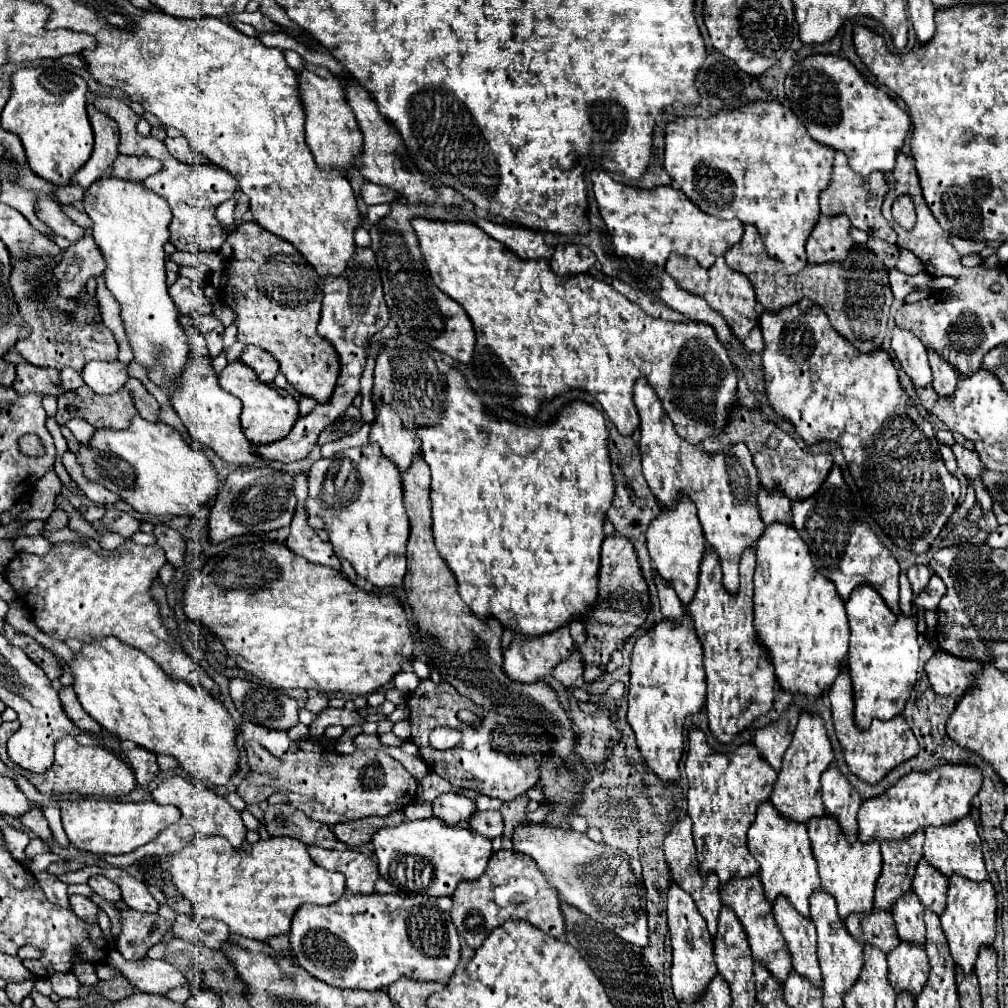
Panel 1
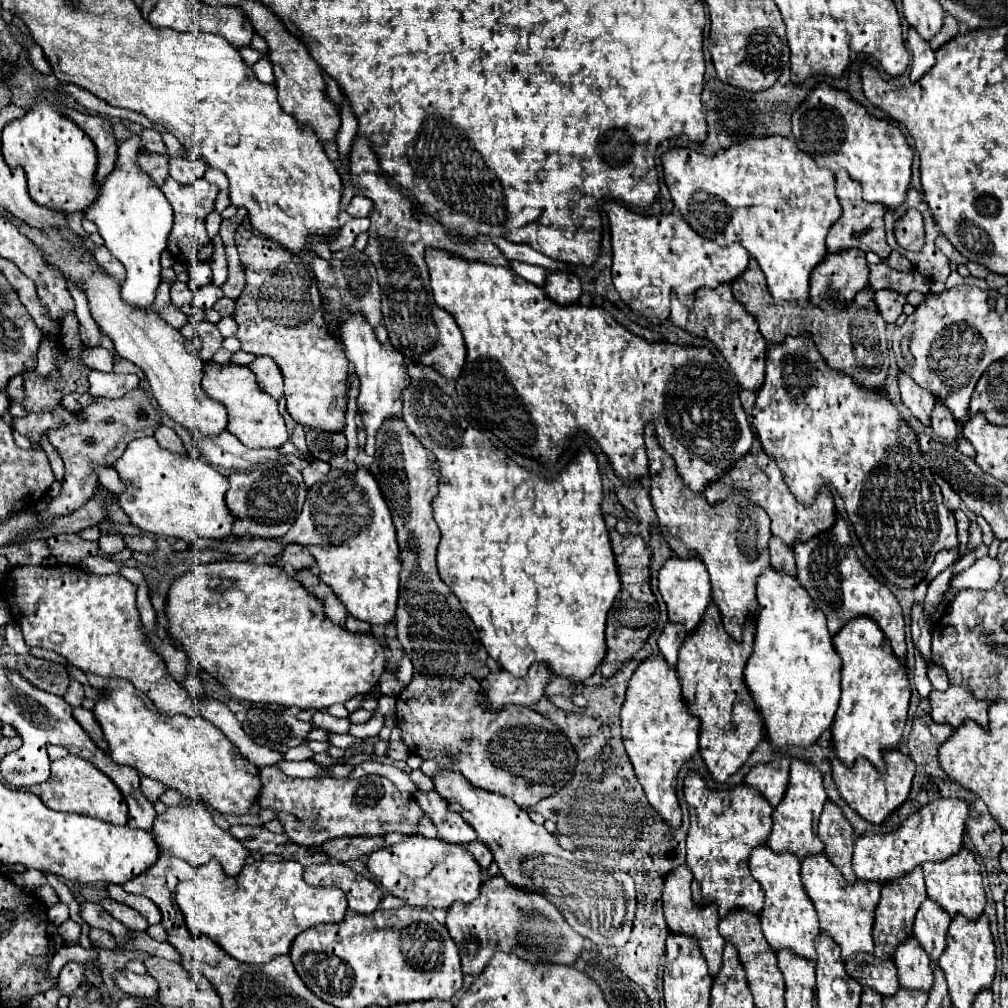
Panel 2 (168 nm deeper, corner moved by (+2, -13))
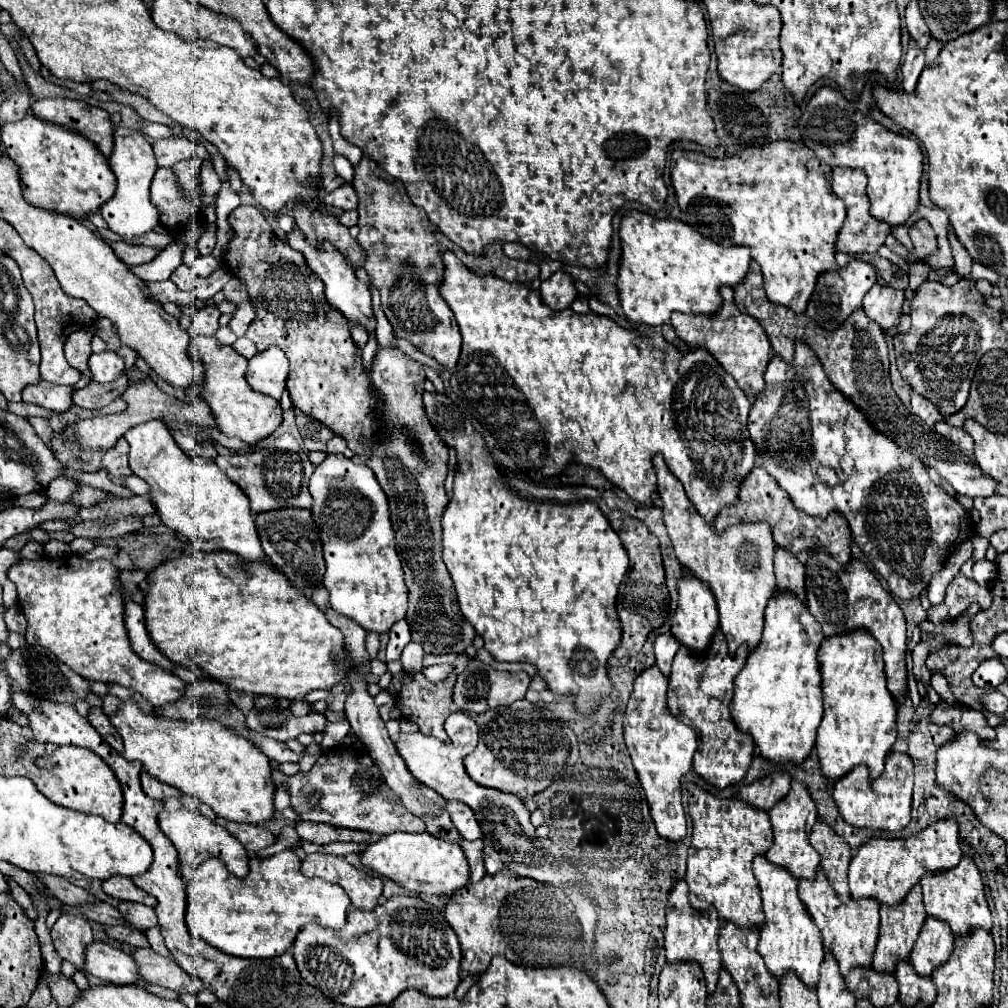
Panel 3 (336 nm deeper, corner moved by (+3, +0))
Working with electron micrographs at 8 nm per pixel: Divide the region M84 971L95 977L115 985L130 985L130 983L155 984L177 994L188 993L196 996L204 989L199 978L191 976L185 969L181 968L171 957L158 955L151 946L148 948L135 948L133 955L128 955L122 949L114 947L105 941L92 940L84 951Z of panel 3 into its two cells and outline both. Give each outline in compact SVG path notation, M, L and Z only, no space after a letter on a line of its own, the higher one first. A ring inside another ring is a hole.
M92 940L84 951L84 971L115 985L141 983L133 956L105 941Z
M151 946L148 948L135 948L133 960L139 972L141 983L155 984L177 994L188 993L196 996L204 989L199 978L191 976L181 968L171 957L158 955Z

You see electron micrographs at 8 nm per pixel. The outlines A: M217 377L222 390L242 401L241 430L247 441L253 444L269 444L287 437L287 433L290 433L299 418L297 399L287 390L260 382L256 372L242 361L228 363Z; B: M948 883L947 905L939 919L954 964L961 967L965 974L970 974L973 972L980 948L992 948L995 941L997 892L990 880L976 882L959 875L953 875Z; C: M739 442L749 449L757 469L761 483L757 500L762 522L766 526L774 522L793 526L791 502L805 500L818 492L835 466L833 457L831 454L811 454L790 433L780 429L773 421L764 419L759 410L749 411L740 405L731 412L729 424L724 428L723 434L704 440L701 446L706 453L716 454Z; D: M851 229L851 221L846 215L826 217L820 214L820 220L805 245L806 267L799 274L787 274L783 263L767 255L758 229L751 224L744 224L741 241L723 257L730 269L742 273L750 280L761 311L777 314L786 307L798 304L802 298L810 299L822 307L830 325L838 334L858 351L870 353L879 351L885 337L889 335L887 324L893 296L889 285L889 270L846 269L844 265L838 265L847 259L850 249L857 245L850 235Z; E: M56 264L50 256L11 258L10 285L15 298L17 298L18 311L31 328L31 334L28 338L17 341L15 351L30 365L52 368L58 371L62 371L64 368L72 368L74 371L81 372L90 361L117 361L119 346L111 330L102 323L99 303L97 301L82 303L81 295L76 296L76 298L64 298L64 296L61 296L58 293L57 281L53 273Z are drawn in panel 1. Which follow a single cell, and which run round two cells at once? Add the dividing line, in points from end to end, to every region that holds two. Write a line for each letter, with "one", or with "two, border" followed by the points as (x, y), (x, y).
A: one
B: one
C: two, border (761, 488), (767, 491), (778, 489), (790, 502)
D: two, border (837, 263), (822, 263), (807, 264)
E: one

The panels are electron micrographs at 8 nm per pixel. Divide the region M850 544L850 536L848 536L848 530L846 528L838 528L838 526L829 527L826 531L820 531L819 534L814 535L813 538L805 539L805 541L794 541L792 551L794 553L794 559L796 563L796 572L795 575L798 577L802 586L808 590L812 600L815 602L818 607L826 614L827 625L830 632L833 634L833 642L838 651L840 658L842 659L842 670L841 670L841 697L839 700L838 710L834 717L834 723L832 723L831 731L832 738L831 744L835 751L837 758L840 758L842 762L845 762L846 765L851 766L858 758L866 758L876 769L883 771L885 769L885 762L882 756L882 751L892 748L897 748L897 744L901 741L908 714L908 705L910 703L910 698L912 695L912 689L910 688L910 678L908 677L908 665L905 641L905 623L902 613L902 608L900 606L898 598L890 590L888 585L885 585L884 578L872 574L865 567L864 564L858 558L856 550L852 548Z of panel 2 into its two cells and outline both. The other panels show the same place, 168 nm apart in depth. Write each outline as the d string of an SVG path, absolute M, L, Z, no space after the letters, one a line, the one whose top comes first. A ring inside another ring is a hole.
M833 525L813 538L794 541L792 551L796 563L795 575L815 604L825 612L828 628L833 635L852 618L870 617L887 636L894 654L905 659L905 623L899 600L890 587L885 585L884 578L872 574L864 567L852 547L848 530Z
M870 617L852 618L833 635L833 642L842 659L841 697L831 727L835 755L848 766L863 757L883 771L882 751L897 748L907 721L912 695L907 659L894 654L887 636Z

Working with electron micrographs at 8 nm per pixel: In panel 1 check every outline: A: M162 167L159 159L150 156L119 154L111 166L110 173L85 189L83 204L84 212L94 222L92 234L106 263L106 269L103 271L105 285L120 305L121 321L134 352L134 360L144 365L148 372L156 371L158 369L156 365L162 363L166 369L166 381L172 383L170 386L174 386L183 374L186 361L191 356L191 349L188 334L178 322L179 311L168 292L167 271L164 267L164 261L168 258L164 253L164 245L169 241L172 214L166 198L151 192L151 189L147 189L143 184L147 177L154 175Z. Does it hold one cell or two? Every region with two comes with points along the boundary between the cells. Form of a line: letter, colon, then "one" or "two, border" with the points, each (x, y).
A: two, border (109, 174), (123, 179), (140, 180), (142, 182)

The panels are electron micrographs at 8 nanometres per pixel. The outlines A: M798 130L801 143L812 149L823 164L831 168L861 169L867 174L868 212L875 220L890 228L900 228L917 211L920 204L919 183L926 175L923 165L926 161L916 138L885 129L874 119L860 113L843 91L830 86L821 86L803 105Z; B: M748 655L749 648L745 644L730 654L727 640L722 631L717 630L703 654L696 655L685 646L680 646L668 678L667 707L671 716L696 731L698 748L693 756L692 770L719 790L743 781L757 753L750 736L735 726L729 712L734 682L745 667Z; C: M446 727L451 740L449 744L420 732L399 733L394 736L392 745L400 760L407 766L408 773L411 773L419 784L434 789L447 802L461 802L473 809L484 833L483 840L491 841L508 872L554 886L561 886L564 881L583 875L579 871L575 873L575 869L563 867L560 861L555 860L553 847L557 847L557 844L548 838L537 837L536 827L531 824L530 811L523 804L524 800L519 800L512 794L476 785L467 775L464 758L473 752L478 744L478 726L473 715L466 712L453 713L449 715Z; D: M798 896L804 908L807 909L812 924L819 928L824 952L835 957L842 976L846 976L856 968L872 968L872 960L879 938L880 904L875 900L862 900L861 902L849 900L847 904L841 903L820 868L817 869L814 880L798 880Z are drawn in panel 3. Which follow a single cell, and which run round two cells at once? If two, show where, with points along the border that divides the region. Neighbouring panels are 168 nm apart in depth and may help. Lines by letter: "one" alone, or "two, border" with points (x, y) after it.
A: one
B: one
C: one
D: one

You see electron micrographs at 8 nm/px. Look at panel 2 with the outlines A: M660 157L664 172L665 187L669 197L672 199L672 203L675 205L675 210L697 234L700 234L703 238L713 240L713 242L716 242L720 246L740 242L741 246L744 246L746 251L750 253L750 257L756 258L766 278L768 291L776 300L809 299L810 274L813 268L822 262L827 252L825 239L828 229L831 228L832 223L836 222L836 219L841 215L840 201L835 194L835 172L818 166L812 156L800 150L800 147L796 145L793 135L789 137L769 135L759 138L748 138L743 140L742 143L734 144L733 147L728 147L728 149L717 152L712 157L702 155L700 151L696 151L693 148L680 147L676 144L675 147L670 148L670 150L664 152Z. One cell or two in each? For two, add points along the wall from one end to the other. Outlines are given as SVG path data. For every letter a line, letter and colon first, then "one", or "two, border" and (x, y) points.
A: one

